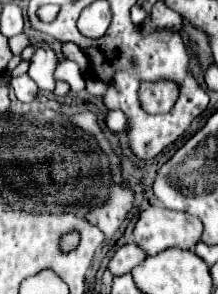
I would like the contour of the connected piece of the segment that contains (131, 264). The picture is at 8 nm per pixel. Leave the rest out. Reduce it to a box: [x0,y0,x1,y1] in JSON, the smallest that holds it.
[108,243,148,275]

